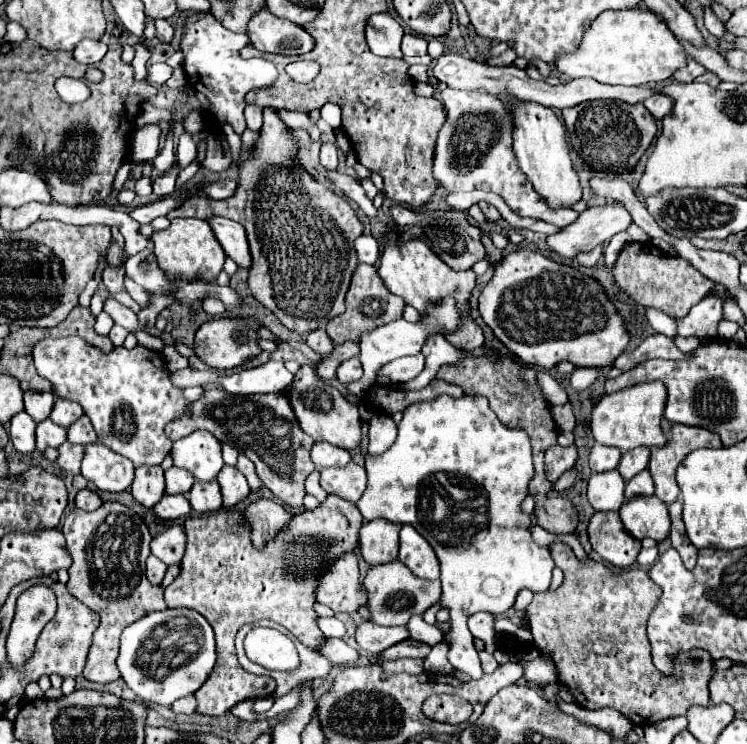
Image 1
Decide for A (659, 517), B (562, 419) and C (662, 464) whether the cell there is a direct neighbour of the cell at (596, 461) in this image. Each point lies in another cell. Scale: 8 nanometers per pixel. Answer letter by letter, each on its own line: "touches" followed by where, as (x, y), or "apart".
A: apart
B: apart
C: apart

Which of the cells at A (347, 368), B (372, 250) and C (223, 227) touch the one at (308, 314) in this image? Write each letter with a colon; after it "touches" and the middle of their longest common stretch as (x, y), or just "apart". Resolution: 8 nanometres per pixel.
A: apart
B: touches (354, 247)
C: touches (245, 233)

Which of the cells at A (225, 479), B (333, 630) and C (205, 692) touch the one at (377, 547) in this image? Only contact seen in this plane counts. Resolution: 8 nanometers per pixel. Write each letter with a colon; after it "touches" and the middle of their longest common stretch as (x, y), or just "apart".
A: apart
B: apart
C: touches (358, 533)

